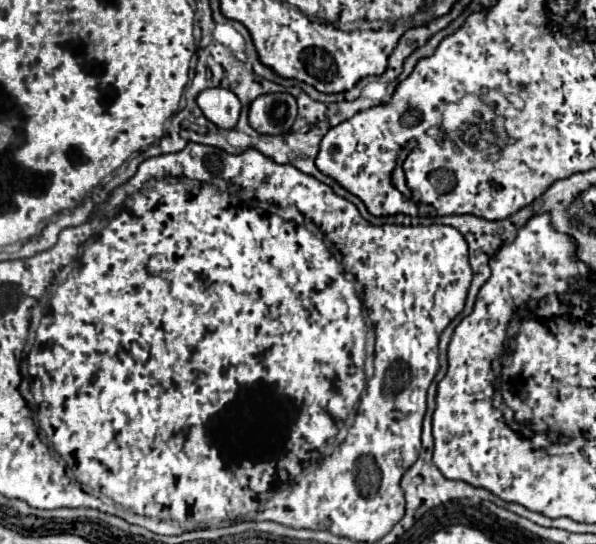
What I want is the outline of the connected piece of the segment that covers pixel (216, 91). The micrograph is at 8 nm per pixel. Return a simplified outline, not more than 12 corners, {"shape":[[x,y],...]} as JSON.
{"shape":[[228,88],[198,96],[204,116],[218,128],[234,128],[240,100]]}

